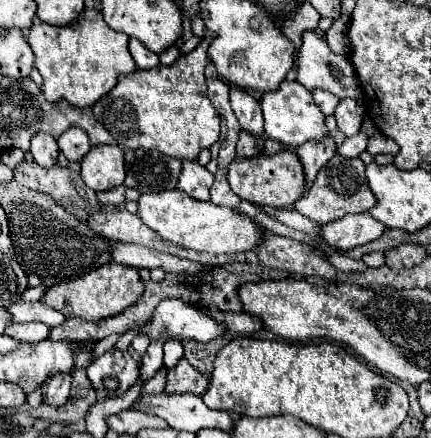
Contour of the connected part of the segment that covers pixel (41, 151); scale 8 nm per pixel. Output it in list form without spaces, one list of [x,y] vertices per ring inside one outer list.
[[[39,133],[37,137],[31,139],[31,155],[33,155],[37,165],[41,165],[41,167],[53,167],[55,161],[57,161],[57,155],[59,155],[57,141],[51,135]]]

